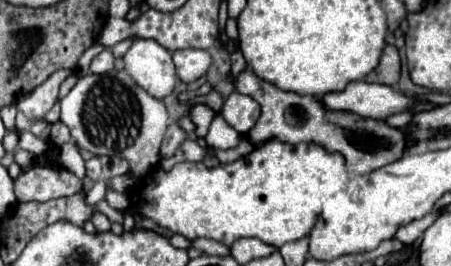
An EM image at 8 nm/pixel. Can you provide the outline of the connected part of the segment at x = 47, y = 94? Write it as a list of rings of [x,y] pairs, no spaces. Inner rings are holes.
[[[62,69],[52,73],[42,85],[38,85],[34,91],[30,91],[22,101],[18,101],[18,109],[26,115],[30,115],[30,119],[40,119],[44,117],[44,113],[48,113],[52,109],[52,105],[58,99],[58,87],[60,83],[70,75],[70,71]]]

